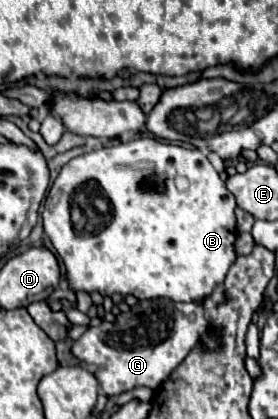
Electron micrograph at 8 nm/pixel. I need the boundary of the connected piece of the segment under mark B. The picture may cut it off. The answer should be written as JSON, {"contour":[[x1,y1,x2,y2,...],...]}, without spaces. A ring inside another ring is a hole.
{"contour":[[138,138,138,140,128,142,128,144,118,144,118,146,100,148,100,150,82,154,76,160,70,160,66,166,62,166,58,178,54,180,54,184,52,184,50,192,48,192,42,218,44,218,44,232,50,238,52,246,56,248,58,256,64,262,67,286,72,292,100,292,102,296,112,296,112,294,128,296,128,294,132,294,138,300,170,298,174,302,200,302,200,300,204,300,204,298,208,298,208,296,214,294,214,290,224,282,230,264,234,264,234,260,236,260,236,250,234,250,234,242,236,242,236,216,234,216,234,210,236,210,236,200,228,192,226,184,220,180,218,172,214,170,214,166,206,158,206,154,202,154,196,148,182,148,182,146,176,146,176,144,160,142,156,138],[174,178,182,178,184,188,178,186,178,182],[86,182,96,182,98,184,98,188,108,198,108,208,106,210,94,208,94,216,90,216,90,222,82,222,82,226,76,228,74,222,72,222,72,196,74,196,76,188,80,188]]}

